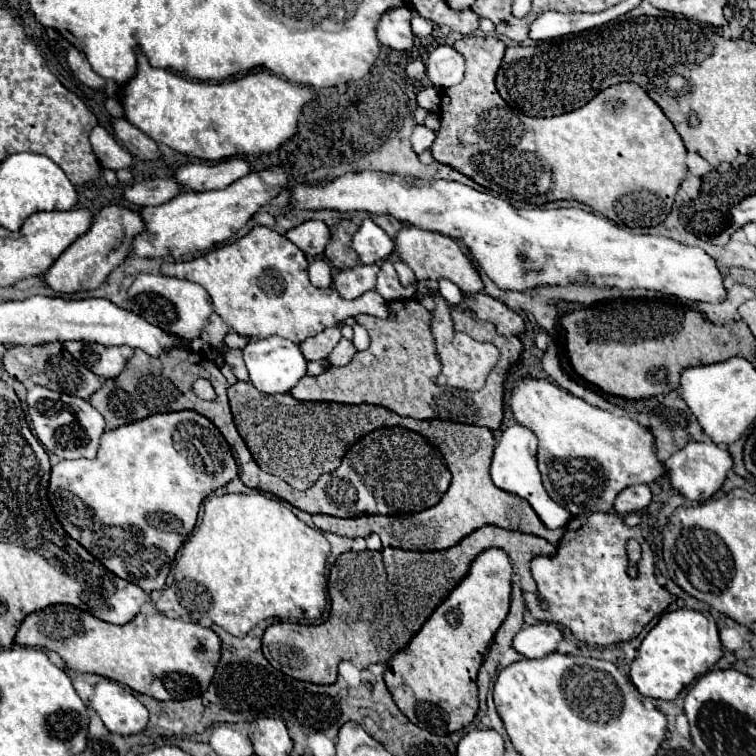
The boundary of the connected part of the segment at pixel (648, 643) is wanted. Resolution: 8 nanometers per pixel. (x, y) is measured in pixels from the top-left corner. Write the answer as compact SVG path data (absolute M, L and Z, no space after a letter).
M669 611L661 615L657 625L643 639L637 657L631 663L629 679L645 695L653 699L675 699L695 677L713 669L721 659L723 645L713 617L701 611Z

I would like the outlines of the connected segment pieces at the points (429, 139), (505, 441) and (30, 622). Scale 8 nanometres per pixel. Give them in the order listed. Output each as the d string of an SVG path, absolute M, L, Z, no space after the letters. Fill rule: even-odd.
M417 125L413 135L411 135L411 145L413 145L413 151L419 155L423 151L427 151L431 145L433 145L433 139L435 139L435 133L431 129L427 129L425 125Z
M519 423L505 427L503 433L501 433L501 439L497 441L495 451L493 451L491 479L493 479L493 483L495 483L499 489L509 491L509 493L515 493L515 495L527 499L527 501L531 503L531 507L535 509L535 513L539 515L539 519L541 519L549 529L557 529L557 527L565 525L565 523L571 519L571 515L565 511L565 507L557 505L557 503L547 495L547 491L543 489L535 455L537 455L537 437L533 435L533 431L529 431L527 427L521 427Z
M51 605L29 613L15 635L15 643L55 651L77 673L95 673L119 681L159 701L201 695L215 673L221 653L221 641L211 629L183 619L169 619L163 613L139 613L125 625L113 625L73 605Z

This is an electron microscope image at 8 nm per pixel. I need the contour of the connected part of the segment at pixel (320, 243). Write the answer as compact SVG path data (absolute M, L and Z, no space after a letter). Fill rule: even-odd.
M311 219L289 229L285 237L293 241L305 255L315 257L315 255L321 255L329 243L329 227L323 221Z

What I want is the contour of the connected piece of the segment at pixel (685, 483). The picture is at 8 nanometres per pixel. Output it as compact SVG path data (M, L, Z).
M703 441L703 443L687 443L681 451L673 453L665 465L669 467L669 479L673 487L685 495L691 501L707 501L715 491L721 489L721 485L727 479L727 473L733 469L733 457L727 447L717 445L713 441Z

